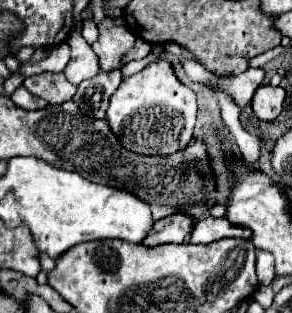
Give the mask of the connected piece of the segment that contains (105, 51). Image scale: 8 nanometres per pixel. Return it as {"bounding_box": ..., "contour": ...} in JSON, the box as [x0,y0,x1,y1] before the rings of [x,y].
{"bounding_box":[91,17,135,73],"contour":[[[109,17],[99,25],[99,39],[91,45],[95,55],[99,57],[101,71],[109,73],[113,69],[123,67],[123,57],[133,49],[135,35],[127,25],[115,27]]]}

